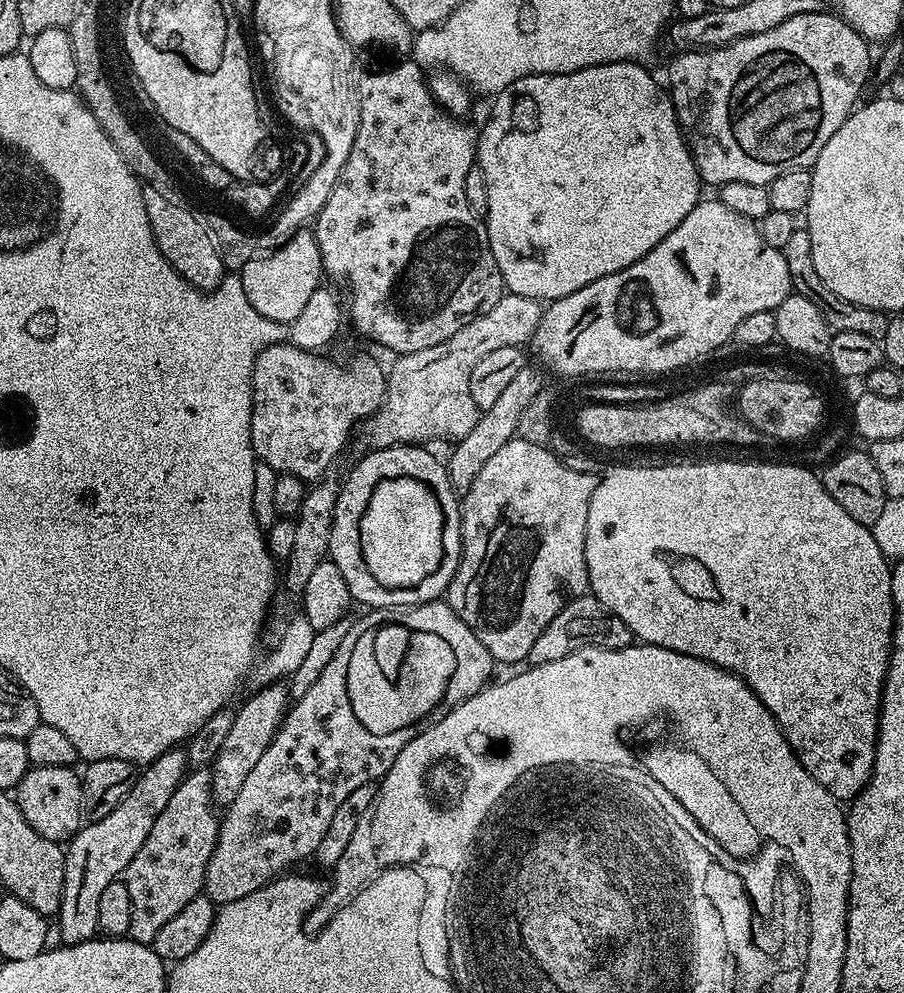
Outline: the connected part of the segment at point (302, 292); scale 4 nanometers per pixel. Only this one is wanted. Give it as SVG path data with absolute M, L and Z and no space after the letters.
M308 228L300 229L274 250L276 251L268 256L261 255L247 260L239 269L238 275L246 298L258 314L270 318L271 321L291 324L321 285L324 276L321 250L318 248L315 233Z

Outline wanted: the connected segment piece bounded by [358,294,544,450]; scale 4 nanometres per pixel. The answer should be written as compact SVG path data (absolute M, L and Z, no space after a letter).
M505 294L494 310L472 317L458 334L450 334L446 342L397 355L392 368L390 364L386 372L388 385L380 409L363 421L358 440L360 436L365 449L375 450L392 448L395 444L420 446L428 442L424 440L455 442L470 434L482 411L474 398L470 398L470 374L474 374L474 366L478 366L490 350L527 345L536 333L543 313L541 301Z

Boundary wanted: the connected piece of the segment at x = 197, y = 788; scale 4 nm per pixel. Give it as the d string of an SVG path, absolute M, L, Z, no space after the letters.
M208 768L189 771L174 790L166 810L154 818L150 835L142 842L142 850L134 854L123 874L126 890L130 890L130 930L128 936L140 944L151 945L154 934L204 891L206 866L218 842L221 817L212 799L212 774Z

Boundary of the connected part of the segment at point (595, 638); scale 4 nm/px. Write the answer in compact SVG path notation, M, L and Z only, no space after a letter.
M585 594L571 597L564 607L554 614L550 626L538 634L534 646L530 646L530 654L527 663L529 665L545 664L546 662L558 662L558 658L566 658L566 654L577 652L580 648L628 648L634 643L634 637L630 626L622 622L597 596Z

